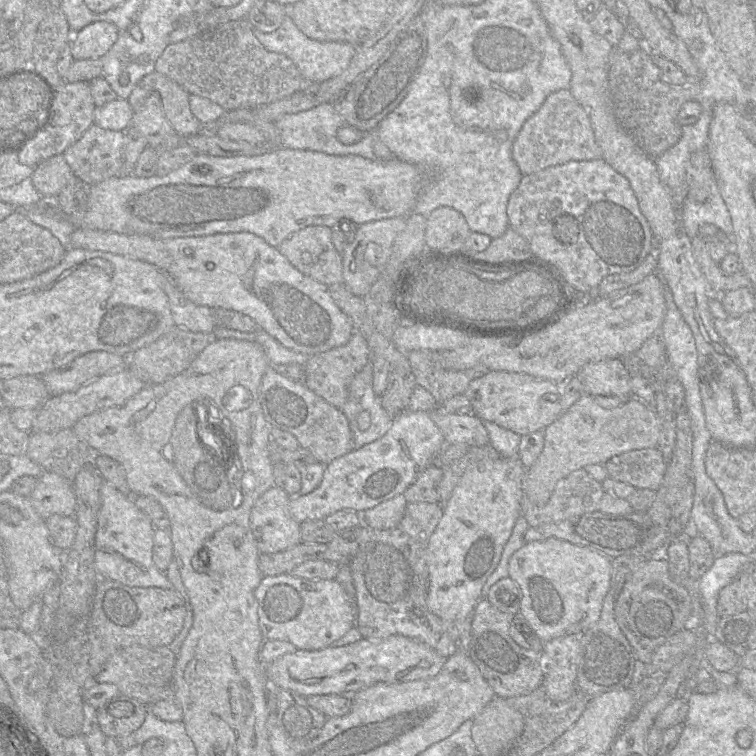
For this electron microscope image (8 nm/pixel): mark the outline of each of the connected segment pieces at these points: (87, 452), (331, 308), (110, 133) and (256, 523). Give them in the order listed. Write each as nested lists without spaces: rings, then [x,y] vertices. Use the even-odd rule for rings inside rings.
[[[72,428],[57,432],[28,432],[29,445],[26,455],[40,465],[45,472],[54,472],[70,483],[73,483],[81,468],[90,462],[94,462],[95,452],[86,442],[79,439]]]
[[[220,233],[206,236],[167,238],[162,239],[162,241],[165,248],[173,257],[173,263],[169,268],[169,273],[173,276],[178,288],[186,298],[197,305],[207,306],[212,309],[228,309],[245,314],[255,321],[259,329],[265,331],[284,347],[292,351],[313,356],[317,353],[325,352],[346,344],[353,333],[356,332],[352,320],[345,313],[343,313],[333,301],[328,291],[328,286],[302,274],[288,261],[285,256],[279,252],[276,247],[269,245],[264,239],[256,236],[253,233]]]
[[[93,124],[62,155],[75,176],[85,184],[93,185],[119,175],[123,165],[124,143],[125,131],[108,130]]]
[[[273,485],[256,501],[250,528],[260,553],[276,553],[301,543],[300,523],[290,513],[291,496]]]

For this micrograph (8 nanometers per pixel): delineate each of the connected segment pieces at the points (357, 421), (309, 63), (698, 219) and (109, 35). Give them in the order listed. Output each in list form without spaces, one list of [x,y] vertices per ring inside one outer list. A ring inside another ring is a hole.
[[[369,361],[352,379],[345,404],[339,408],[346,416],[354,448],[360,448],[384,436],[393,418],[373,391],[373,364]]]
[[[293,4],[284,6],[286,15],[277,30],[265,33],[253,28],[253,33],[258,41],[268,51],[284,54],[290,58],[301,75],[315,83],[321,83],[342,74],[356,53],[356,46],[346,42],[319,42],[307,37],[292,20]]]
[[[717,183],[712,186],[711,194],[704,203],[699,203],[688,195],[686,196],[681,220],[691,240],[695,236],[698,237],[698,228],[702,225],[713,225],[726,235],[733,232],[731,216]]]
[[[107,21],[93,22],[74,33],[71,52],[75,60],[101,59],[118,38],[118,28]]]

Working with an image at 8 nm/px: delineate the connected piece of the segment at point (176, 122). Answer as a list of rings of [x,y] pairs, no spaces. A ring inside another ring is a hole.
[[[153,71],[152,73],[144,76],[136,84],[127,100],[129,101],[132,109],[136,112],[143,108],[147,98],[152,92],[158,92],[160,94],[163,111],[166,115],[167,120],[172,125],[177,134],[183,137],[188,137],[202,131],[204,125],[201,124],[201,122],[193,115],[190,108],[190,94],[174,80],[161,73]]]

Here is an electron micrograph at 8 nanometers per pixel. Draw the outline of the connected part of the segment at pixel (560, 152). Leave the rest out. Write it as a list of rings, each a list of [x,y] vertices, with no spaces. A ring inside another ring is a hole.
[[[562,89],[551,93],[541,107],[525,121],[513,142],[512,157],[522,175],[529,175],[547,167],[564,164],[569,161],[601,159],[603,158],[603,152],[596,142],[587,112],[574,99],[569,89]]]

